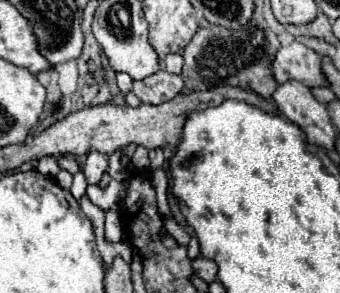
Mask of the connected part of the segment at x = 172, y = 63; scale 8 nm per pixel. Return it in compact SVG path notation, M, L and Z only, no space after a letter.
M168 54L164 58L162 66L164 66L164 70L168 70L172 74L180 74L180 70L182 70L182 56L180 54Z

